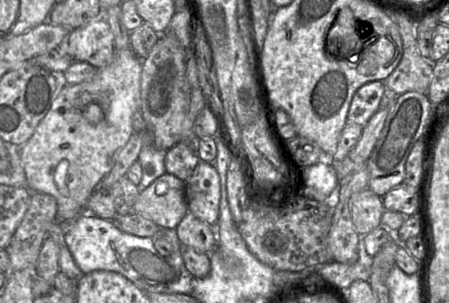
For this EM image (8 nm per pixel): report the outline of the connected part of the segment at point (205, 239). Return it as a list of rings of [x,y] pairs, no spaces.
[[[188,211],[176,227],[180,243],[190,246],[198,252],[210,255],[216,247],[216,232],[214,228]]]

